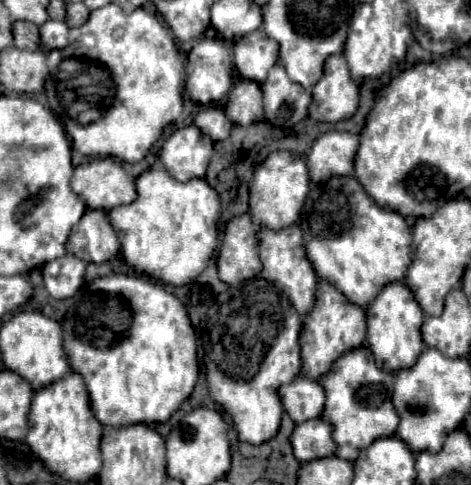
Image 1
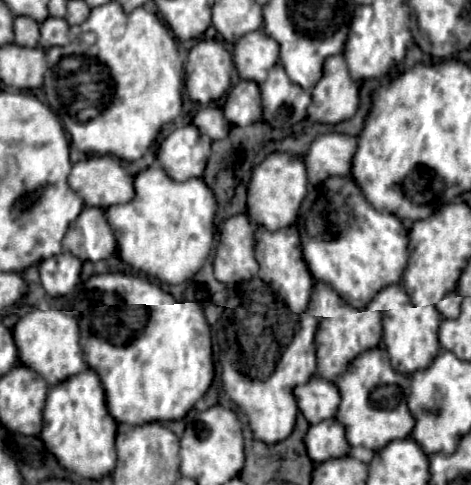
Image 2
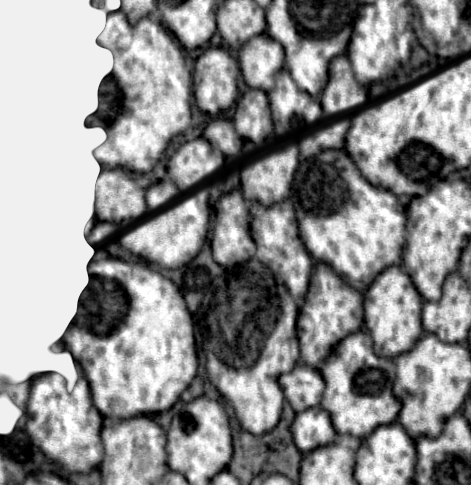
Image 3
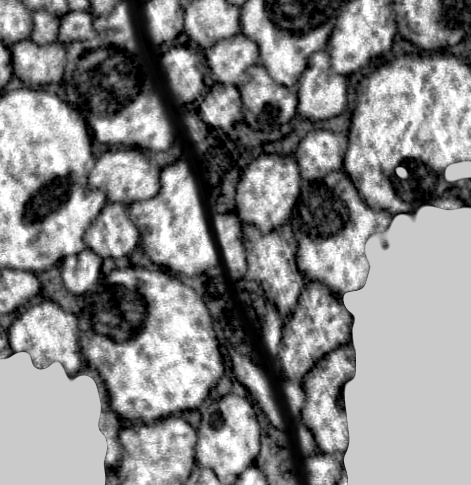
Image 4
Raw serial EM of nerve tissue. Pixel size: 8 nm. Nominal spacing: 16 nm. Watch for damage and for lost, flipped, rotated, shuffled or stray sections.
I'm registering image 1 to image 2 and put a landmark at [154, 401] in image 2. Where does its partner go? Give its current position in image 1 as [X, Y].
[138, 403]

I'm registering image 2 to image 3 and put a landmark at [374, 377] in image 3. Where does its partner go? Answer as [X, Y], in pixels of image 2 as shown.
[390, 393]

